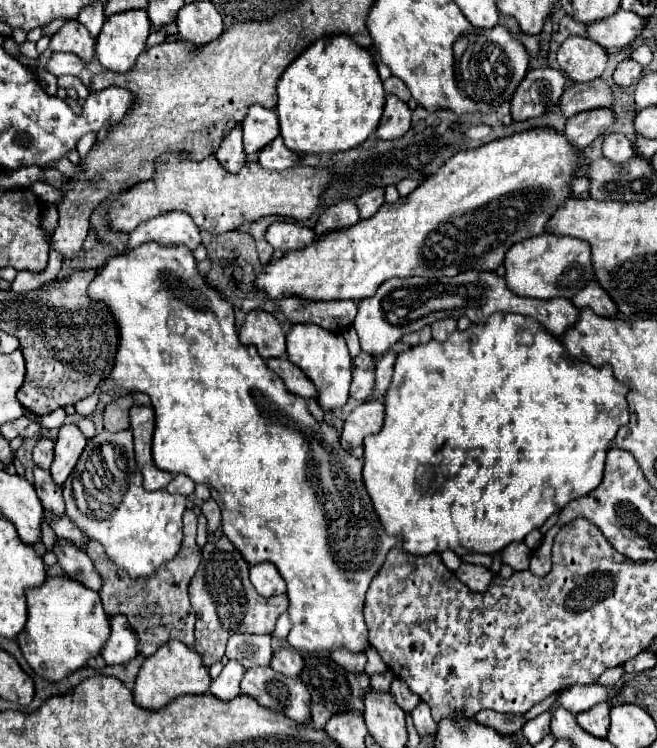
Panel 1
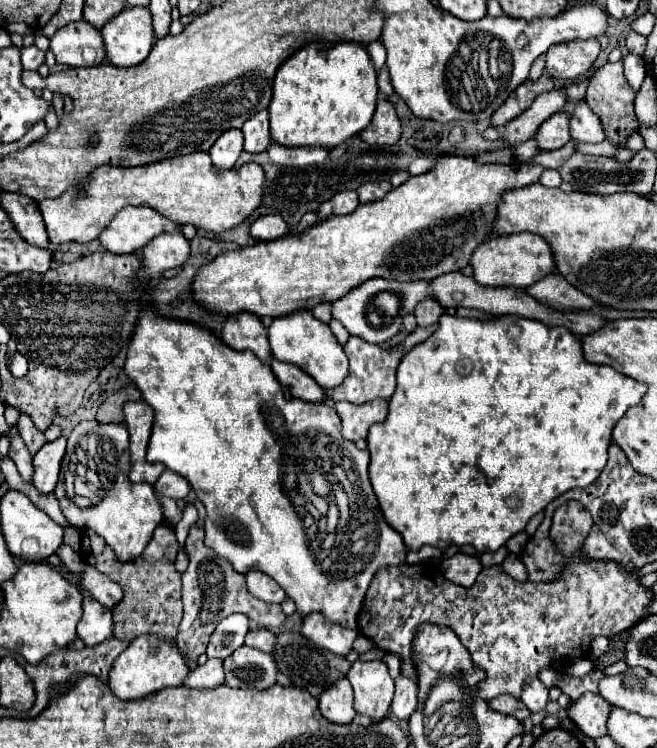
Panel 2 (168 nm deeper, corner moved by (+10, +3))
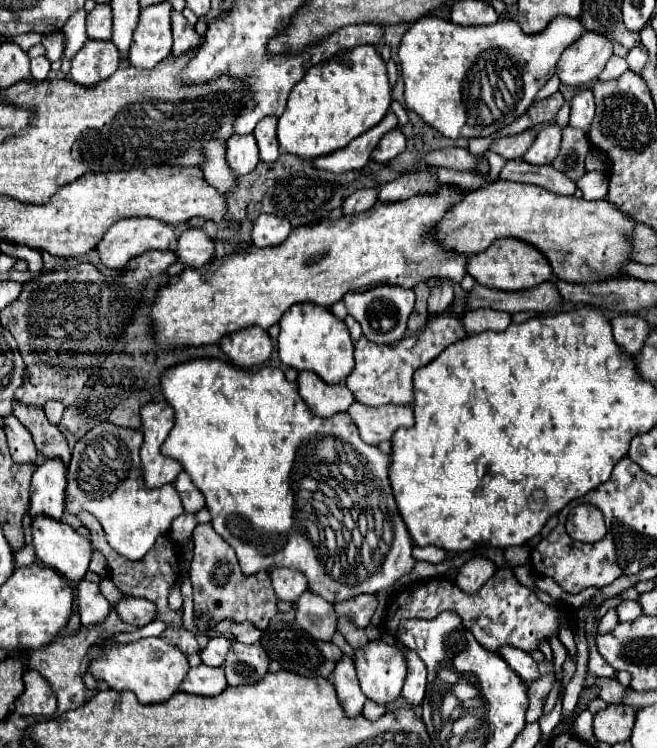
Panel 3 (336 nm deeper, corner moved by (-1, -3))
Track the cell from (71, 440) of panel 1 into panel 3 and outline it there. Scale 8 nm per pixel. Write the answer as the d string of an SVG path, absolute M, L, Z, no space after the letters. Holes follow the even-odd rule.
M45 459L31 477L31 519L37 515L61 519L65 509L65 487L67 477L63 463L59 459Z

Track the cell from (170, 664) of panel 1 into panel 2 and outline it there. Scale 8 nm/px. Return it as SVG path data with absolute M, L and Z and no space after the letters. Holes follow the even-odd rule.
M144 635L144 637L136 637L132 645L128 645L124 653L114 661L110 669L108 685L116 697L126 701L126 699L146 697L164 687L180 687L184 685L184 677L188 677L188 673L190 669L174 643L156 635Z

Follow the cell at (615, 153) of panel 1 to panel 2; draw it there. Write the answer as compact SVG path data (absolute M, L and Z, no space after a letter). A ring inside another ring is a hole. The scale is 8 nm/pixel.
M580 105L570 121L570 135L572 139L584 141L584 143L602 143L604 141L604 129L600 125L600 119L588 109L588 105Z

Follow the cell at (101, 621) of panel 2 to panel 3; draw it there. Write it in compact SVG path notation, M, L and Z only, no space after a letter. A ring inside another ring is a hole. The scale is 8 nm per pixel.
M79 581L77 583L77 611L83 625L93 625L105 621L111 605L101 595L99 585L91 581Z

